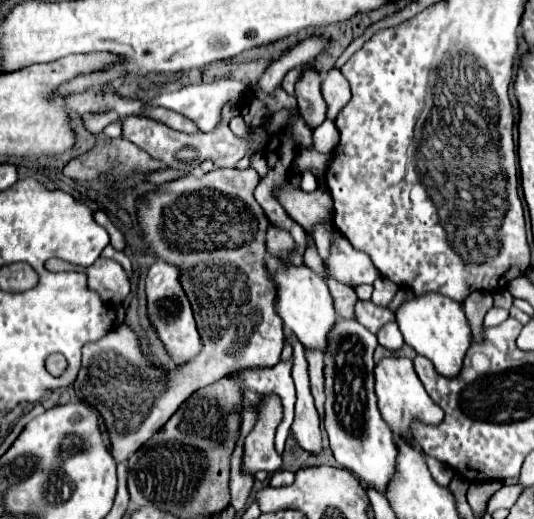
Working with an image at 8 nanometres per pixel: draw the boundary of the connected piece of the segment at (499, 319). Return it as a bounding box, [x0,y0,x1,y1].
[484,308,508,328]

